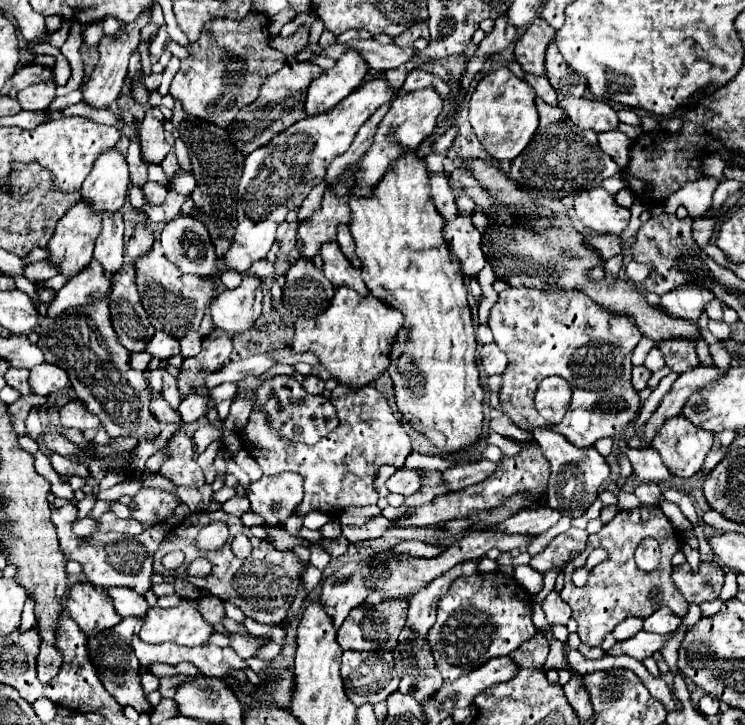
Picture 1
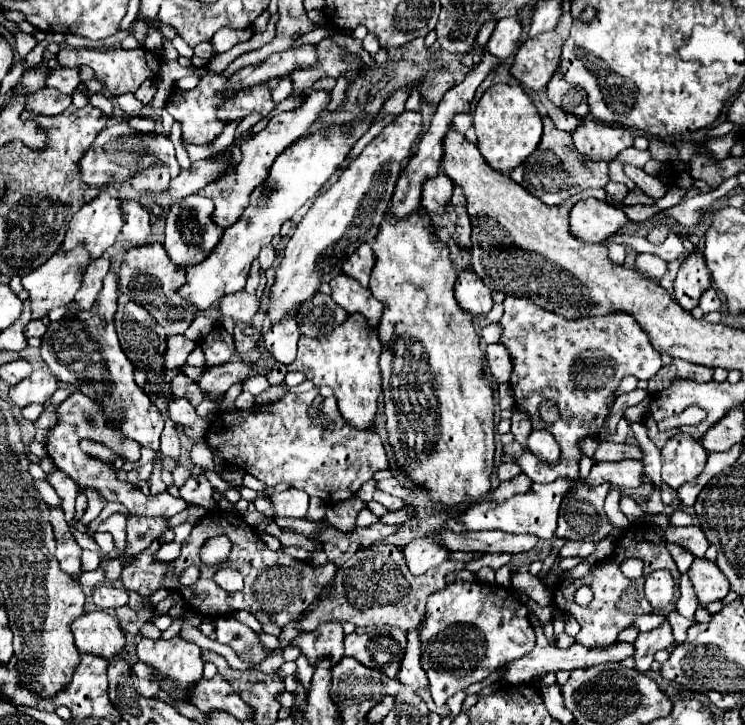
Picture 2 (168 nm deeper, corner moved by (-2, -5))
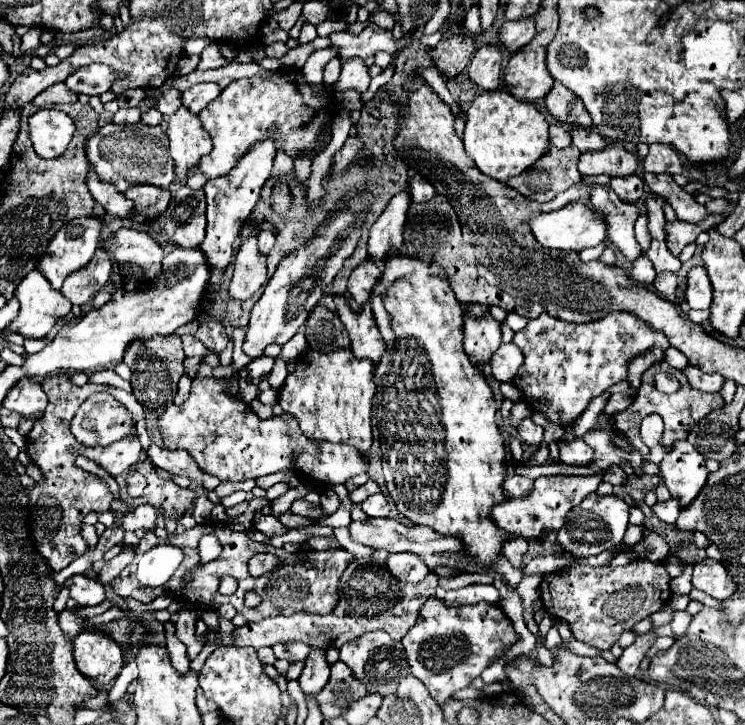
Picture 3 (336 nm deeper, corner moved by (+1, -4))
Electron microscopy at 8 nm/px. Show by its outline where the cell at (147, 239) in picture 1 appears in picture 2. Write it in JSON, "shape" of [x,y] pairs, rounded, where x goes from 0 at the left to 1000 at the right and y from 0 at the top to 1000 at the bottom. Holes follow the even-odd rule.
{"shape":[[[164,277],[164,286],[169,294],[169,305],[164,313],[166,330],[180,341],[201,335],[204,310],[201,310],[199,288],[191,286],[185,277]]]}

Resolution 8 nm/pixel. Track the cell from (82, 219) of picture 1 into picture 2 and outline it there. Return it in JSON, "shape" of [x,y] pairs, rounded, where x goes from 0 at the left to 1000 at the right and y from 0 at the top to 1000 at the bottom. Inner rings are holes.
{"shape":[[[105,338],[94,346],[78,343],[62,363],[56,363],[51,371],[38,377],[38,382],[30,382],[30,393],[38,401],[40,415],[43,415],[43,440],[54,440],[67,426],[97,418],[102,401],[110,393],[110,382],[118,366],[121,366],[121,349],[110,343],[110,338]]]}

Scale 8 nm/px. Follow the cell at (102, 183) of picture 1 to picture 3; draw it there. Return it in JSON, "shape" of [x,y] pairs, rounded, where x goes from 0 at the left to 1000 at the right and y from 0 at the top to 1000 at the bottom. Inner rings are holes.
{"shape":[[[119,298],[119,301],[106,301],[106,303],[98,303],[98,306],[93,306],[90,312],[85,312],[85,314],[68,328],[68,334],[63,337],[58,353],[52,353],[50,372],[66,386],[66,392],[68,392],[74,400],[79,400],[79,397],[85,394],[87,383],[90,383],[95,375],[111,370],[111,367],[122,359],[122,353],[128,350],[128,345],[130,345],[133,334],[136,334],[136,309],[138,309],[138,306],[136,306],[133,301],[125,301],[125,298]]]}

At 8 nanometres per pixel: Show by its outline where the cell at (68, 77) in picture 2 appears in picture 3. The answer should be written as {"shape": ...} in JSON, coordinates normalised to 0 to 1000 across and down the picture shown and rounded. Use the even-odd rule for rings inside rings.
{"shape":[[[119,88],[106,94],[106,99],[95,102],[87,116],[103,130],[119,130],[119,132],[136,132],[138,127],[146,127],[152,121],[152,110],[160,102],[141,91],[141,88]]]}

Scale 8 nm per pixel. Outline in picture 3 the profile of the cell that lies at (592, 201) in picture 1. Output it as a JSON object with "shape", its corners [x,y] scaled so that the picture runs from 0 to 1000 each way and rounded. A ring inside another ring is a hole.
{"shape":[[[766,279],[737,295],[723,295],[710,306],[710,312],[713,312],[713,323],[718,326],[718,331],[726,339],[742,342],[742,345],[780,348],[783,342],[804,339],[812,334],[812,309],[809,309],[807,295],[801,295],[796,287],[780,279]]]}

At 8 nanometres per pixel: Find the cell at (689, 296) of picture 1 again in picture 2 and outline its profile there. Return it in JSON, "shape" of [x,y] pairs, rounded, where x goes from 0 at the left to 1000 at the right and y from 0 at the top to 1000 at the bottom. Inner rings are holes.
{"shape":[[[929,349],[913,368],[907,385],[905,385],[905,412],[915,426],[929,429],[942,404],[953,396],[953,377],[945,366],[945,357],[940,349]]]}

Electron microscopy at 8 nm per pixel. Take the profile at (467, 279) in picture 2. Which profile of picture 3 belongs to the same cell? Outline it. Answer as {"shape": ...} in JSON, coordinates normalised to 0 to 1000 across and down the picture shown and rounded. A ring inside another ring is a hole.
{"shape":[[[624,436],[624,480],[632,491],[635,502],[648,508],[656,502],[659,488],[672,477],[672,447],[659,436],[648,436],[648,441],[627,441]]]}

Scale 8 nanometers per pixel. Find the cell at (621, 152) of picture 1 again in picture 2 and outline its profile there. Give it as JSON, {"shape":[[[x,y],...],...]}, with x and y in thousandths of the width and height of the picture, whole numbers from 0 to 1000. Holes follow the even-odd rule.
{"shape":[[[846,225],[838,228],[838,239],[840,239],[840,244],[846,244],[870,272],[886,274],[886,272],[894,269],[894,255],[889,252],[886,241],[870,241],[864,233],[851,230],[851,228],[846,228]]]}

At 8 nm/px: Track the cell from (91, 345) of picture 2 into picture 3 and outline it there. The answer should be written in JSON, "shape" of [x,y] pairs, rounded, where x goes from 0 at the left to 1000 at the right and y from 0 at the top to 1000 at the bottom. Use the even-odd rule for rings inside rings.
{"shape":[[[203,612],[200,621],[197,621],[200,632],[205,634],[205,640],[227,654],[235,654],[235,657],[248,657],[254,662],[262,662],[267,665],[278,679],[281,676],[289,676],[294,670],[294,659],[272,651],[262,634],[256,634],[256,629],[251,629],[248,623],[224,623],[219,621],[216,615],[211,612]]]}

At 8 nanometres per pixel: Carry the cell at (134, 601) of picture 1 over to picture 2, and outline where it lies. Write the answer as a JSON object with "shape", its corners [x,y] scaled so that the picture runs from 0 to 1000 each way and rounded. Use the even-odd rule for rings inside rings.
{"shape":[[[134,807],[126,812],[126,832],[134,840],[158,840],[172,834],[172,818],[164,810],[150,810],[150,807]]]}

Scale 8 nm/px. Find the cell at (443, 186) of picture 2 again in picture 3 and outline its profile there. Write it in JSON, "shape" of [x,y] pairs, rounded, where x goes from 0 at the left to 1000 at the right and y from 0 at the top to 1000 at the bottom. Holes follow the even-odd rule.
{"shape":[[[554,240],[554,243],[549,246],[549,268],[552,268],[552,276],[554,276],[554,279],[573,279],[573,276],[579,276],[587,265],[584,265],[581,254],[579,254],[573,246]]]}

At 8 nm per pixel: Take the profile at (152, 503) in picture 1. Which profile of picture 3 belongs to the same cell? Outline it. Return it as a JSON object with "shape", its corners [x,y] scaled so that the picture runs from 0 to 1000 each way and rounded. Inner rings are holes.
{"shape":[[[179,753],[165,756],[160,767],[154,767],[149,775],[144,775],[144,778],[130,789],[130,803],[138,806],[138,808],[144,808],[144,806],[179,772],[179,761],[181,761]]]}

